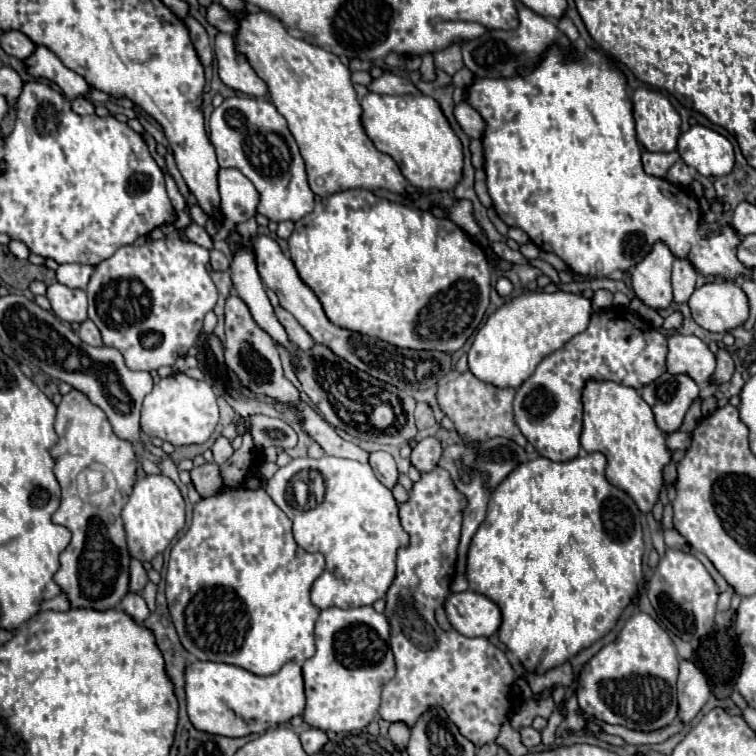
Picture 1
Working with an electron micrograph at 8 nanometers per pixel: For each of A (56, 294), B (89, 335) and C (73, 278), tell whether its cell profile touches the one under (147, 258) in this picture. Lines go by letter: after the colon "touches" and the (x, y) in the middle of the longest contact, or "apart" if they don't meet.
A: touches (87, 303)
B: touches (98, 329)
C: touches (90, 277)

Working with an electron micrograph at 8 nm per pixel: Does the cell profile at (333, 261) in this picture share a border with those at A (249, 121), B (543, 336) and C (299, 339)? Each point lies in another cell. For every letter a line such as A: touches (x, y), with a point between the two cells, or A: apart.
A: touches (307, 212)
B: touches (474, 333)
C: apart

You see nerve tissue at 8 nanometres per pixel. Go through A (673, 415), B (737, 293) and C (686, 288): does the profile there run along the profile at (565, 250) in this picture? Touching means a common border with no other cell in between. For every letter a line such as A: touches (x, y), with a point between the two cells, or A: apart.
A: apart
B: touches (724, 280)
C: touches (690, 263)

